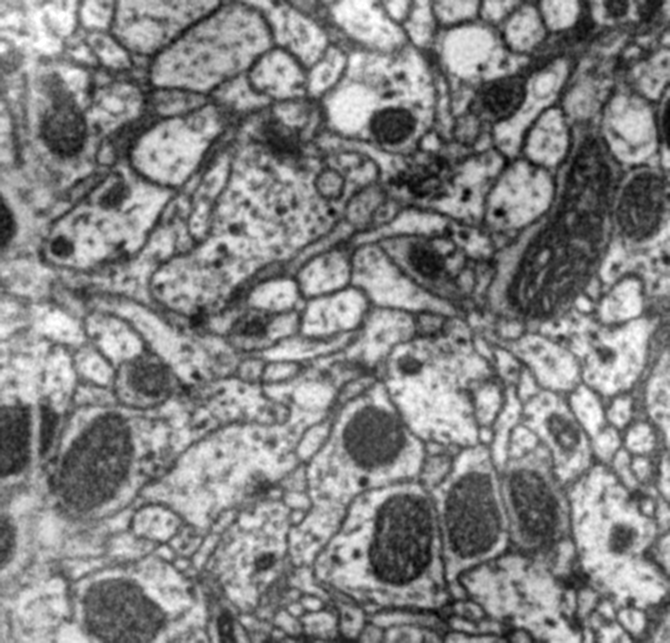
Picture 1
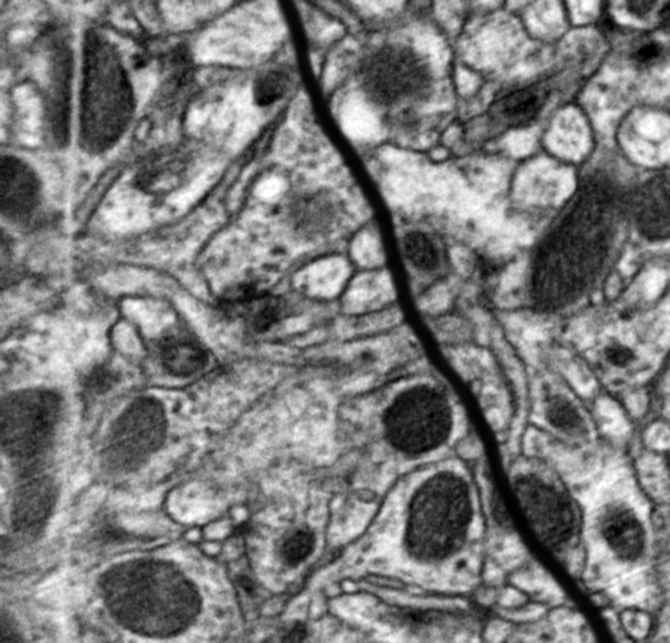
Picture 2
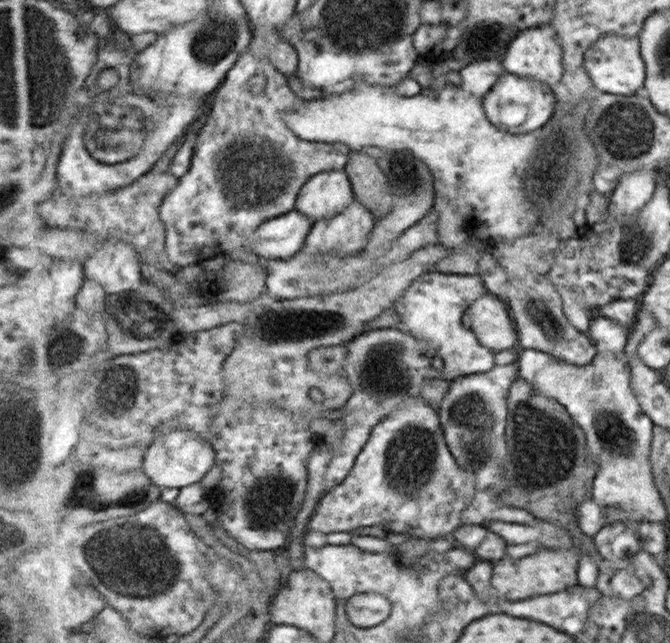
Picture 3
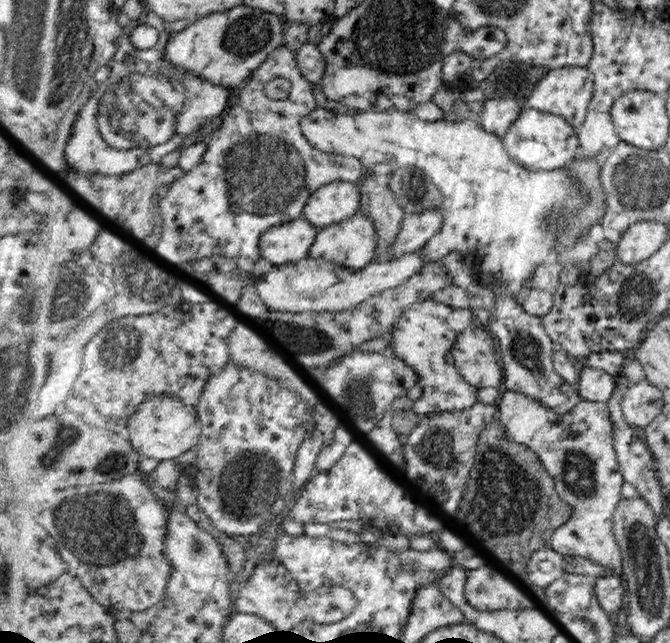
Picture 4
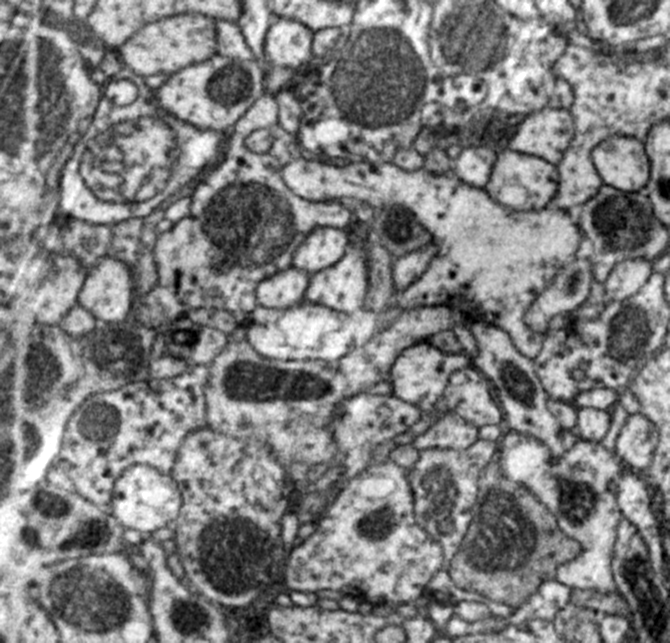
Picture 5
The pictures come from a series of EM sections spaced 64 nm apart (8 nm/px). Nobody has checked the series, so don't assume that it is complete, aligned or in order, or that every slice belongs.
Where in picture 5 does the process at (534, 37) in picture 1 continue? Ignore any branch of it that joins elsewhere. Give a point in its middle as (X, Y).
(520, 0)

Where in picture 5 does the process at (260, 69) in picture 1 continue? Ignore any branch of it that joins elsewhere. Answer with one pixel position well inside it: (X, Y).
(290, 43)

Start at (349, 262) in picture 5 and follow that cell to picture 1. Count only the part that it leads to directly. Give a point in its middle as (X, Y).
(327, 316)

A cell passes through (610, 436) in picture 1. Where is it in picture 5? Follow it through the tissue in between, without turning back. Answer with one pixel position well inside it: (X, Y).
(590, 424)

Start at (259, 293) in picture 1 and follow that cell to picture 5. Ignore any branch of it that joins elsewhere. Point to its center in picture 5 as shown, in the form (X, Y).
(288, 287)

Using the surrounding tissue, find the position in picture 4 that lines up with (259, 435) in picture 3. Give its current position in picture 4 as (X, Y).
(250, 415)

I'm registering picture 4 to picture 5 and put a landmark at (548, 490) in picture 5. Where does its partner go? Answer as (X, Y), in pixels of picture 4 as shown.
(549, 452)

